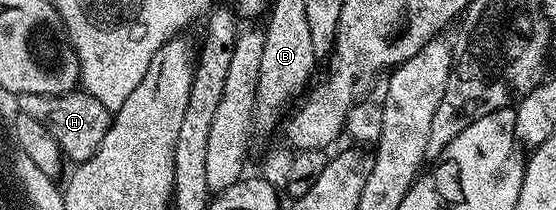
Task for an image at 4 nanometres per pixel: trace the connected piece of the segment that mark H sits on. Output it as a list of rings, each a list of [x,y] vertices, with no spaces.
[[[81,89],[71,94],[52,96],[21,94],[18,96],[18,110],[36,119],[58,143],[62,154],[74,164],[85,163],[94,155],[99,141],[105,136],[105,130],[112,123],[113,116],[94,95]]]

